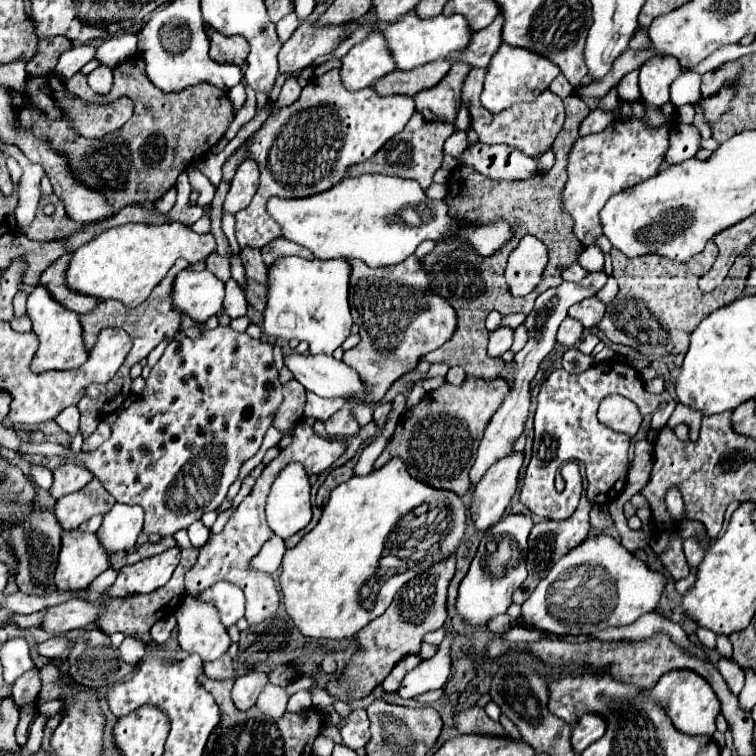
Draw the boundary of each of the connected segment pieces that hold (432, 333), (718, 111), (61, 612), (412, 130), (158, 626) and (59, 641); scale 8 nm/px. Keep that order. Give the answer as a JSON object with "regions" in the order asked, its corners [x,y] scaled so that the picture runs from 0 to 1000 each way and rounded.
{"regions":[[[[548,337],[519,353],[495,356],[474,343],[463,343],[460,351],[460,398],[468,427],[476,430],[476,454],[455,464],[452,478],[466,485],[476,496],[481,512],[487,512],[487,520],[460,522],[460,528],[471,525],[474,530],[484,530],[484,536],[495,536],[497,528],[503,530],[516,509],[534,493],[542,493],[563,467],[595,451],[606,419],[598,403],[571,385],[571,372]]],[[[958,112],[950,126],[926,134],[937,163],[944,163],[955,149],[960,149],[960,144],[966,139],[966,128],[971,128],[971,118],[966,118],[966,112]]],[[[93,792],[74,803],[66,803],[56,816],[53,829],[63,837],[90,837],[124,824],[124,816],[135,811],[135,800],[114,800],[114,795]]],[[[548,149],[532,176],[526,176],[521,184],[516,184],[489,213],[484,213],[479,218],[468,218],[468,224],[463,224],[460,231],[476,234],[481,229],[505,229],[505,231],[519,231],[519,234],[532,234],[532,237],[548,237],[550,242],[556,242],[558,250],[566,250],[571,245],[571,234],[574,234],[577,224],[582,224],[582,218],[585,218],[587,187],[598,176],[601,176],[598,163],[574,160],[574,165],[558,165],[558,155],[553,155],[553,149]]],[[[230,816],[212,819],[212,821],[206,821],[206,824],[201,827],[201,832],[198,832],[198,843],[204,845],[204,851],[217,853],[217,851],[222,848],[222,843],[225,843],[225,837],[228,837],[228,832],[230,832],[230,829],[233,829]]],[[[79,840],[79,843],[69,843],[58,851],[50,851],[50,866],[61,869],[61,872],[71,872],[82,864],[87,864],[87,858],[93,858],[93,851]]]]}

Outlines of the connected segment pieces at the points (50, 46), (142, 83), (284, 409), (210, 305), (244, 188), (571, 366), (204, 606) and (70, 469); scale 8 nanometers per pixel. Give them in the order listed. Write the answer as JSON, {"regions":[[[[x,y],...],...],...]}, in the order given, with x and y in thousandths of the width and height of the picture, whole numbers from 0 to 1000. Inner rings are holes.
{"regions":[[[[87,49],[50,54],[50,70],[45,81],[34,83],[34,97],[37,99],[66,99],[77,83],[77,75],[93,62],[95,62],[95,54],[90,54]]],[[[175,75],[151,89],[151,112],[156,120],[148,120],[140,128],[124,126],[114,110],[108,97],[101,97],[87,107],[90,123],[130,139],[143,139],[151,131],[172,128],[177,134],[177,152],[169,163],[135,181],[135,184],[114,184],[98,173],[95,160],[90,155],[61,157],[61,155],[29,155],[32,165],[40,168],[50,181],[63,184],[74,197],[85,200],[93,208],[93,221],[101,234],[143,261],[151,276],[161,276],[185,266],[206,266],[222,250],[233,245],[235,231],[259,210],[272,205],[299,176],[302,165],[310,157],[307,136],[299,120],[286,118],[283,112],[265,110],[259,115],[243,118],[241,123],[214,123],[198,112],[190,81],[185,75]],[[66,173],[66,179],[63,179]]],[[[392,501],[381,504],[376,509],[376,533],[370,536],[360,562],[376,575],[384,575],[392,560],[402,554],[402,533],[405,533],[405,515]]],[[[238,358],[228,377],[230,409],[262,427],[288,417],[296,396],[296,374],[278,358]]],[[[323,213],[307,237],[304,253],[294,271],[294,279],[315,282],[317,276],[323,276],[331,269],[339,250],[341,250],[341,218],[336,218],[336,213]]],[[[751,462],[743,470],[743,488],[749,488],[751,493],[770,493],[783,480],[786,480],[786,472],[783,470],[770,470],[765,462]]],[[[246,787],[235,798],[230,816],[235,821],[235,851],[241,861],[259,864],[270,874],[283,874],[302,861],[302,835],[291,821],[288,806],[278,795]]],[[[95,612],[77,615],[71,620],[71,639],[66,644],[66,655],[71,660],[77,660],[82,655],[106,649],[122,631],[124,628],[116,620],[111,620],[111,618],[103,618],[103,615],[95,615]]]]}

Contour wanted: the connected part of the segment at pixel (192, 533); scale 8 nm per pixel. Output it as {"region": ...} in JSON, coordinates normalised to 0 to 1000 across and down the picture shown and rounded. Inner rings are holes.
{"region":[[[257,689],[249,697],[249,710],[251,710],[251,718],[257,724],[270,724],[275,718],[275,713],[278,713],[278,700],[267,689]]]}

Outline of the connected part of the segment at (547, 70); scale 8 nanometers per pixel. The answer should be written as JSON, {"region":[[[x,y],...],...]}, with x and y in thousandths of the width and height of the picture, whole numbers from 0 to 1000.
{"region":[[[661,60],[661,65],[648,78],[635,136],[648,149],[661,149],[683,136],[701,136],[728,115],[735,99],[738,89],[728,86],[722,75],[712,75],[709,70],[696,70],[696,65],[672,65],[672,60]]]}

